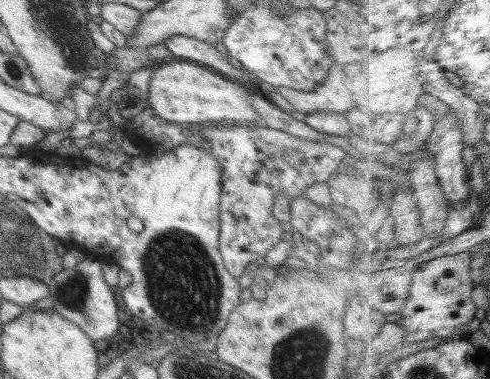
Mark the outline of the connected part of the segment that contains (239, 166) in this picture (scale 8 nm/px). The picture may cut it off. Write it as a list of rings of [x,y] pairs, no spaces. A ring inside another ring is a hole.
[[[370,92],[368,98],[364,101],[356,118],[362,125],[359,133],[349,138],[350,147],[343,150],[341,146],[335,146],[333,143],[321,141],[307,141],[293,137],[288,133],[276,129],[263,127],[260,122],[256,122],[253,126],[196,126],[195,124],[176,124],[157,117],[154,111],[146,106],[144,110],[139,111],[136,116],[126,120],[122,120],[123,137],[129,139],[131,143],[139,147],[142,154],[164,153],[171,151],[178,145],[195,145],[205,150],[205,153],[211,153],[217,160],[222,185],[220,188],[220,198],[218,205],[218,250],[225,266],[225,269],[237,279],[240,274],[245,271],[247,264],[253,263],[256,259],[263,258],[267,255],[267,251],[281,240],[283,230],[279,226],[279,222],[271,213],[271,206],[274,205],[274,197],[278,193],[284,193],[284,196],[291,201],[298,197],[303,197],[304,191],[311,185],[327,182],[333,173],[346,162],[363,157],[359,152],[359,137],[368,123],[374,118],[378,112],[378,97],[375,92]],[[287,151],[301,152],[304,157],[302,164],[293,168],[284,161],[284,153]]]

